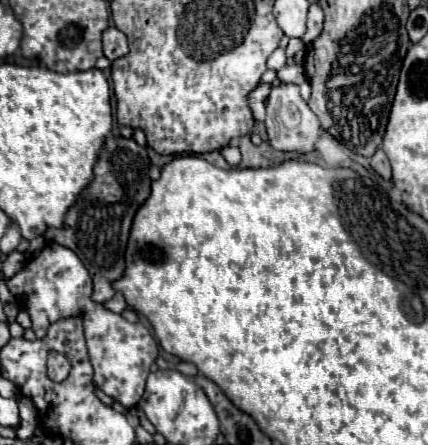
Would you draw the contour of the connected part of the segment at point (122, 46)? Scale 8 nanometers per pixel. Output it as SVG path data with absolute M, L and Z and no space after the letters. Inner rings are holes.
M109 25L103 31L103 53L105 53L105 57L109 61L115 61L115 59L119 59L119 57L123 57L123 55L129 53L127 37L115 25Z

